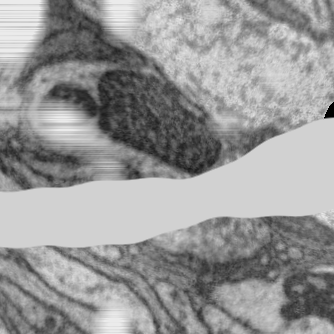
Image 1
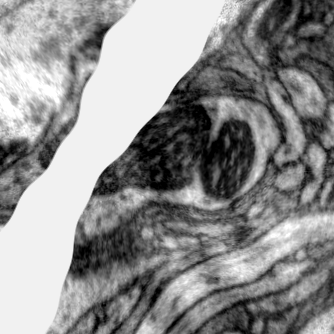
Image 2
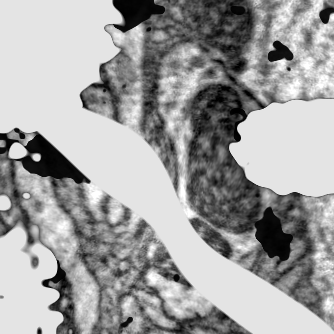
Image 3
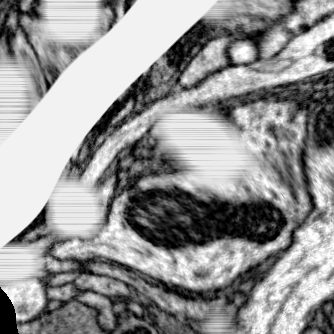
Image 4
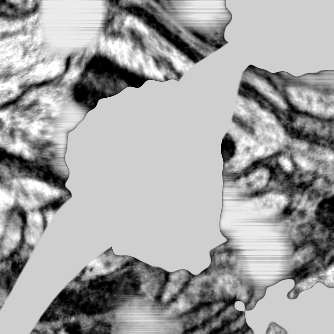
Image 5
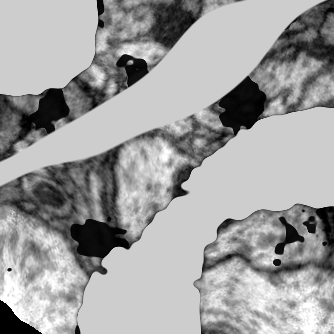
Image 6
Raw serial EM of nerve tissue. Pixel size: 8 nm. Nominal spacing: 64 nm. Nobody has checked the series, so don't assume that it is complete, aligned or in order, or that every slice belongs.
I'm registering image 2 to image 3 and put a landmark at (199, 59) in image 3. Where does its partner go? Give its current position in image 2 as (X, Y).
(12, 175)

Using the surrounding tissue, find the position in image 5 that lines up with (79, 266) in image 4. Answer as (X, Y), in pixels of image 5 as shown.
(321, 131)

